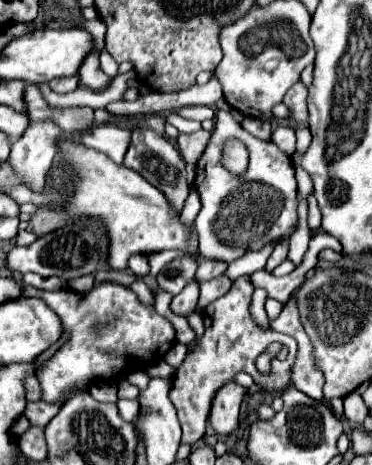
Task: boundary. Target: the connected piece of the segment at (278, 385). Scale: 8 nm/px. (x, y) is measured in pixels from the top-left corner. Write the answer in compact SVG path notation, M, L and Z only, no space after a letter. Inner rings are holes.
M240 277L232 283L232 287L228 289L226 295L212 301L206 307L206 311L202 313L206 333L200 339L200 345L186 355L184 363L180 365L180 369L174 375L172 389L170 389L170 401L174 403L174 407L178 411L180 425L182 425L182 443L196 443L198 439L204 437L212 399L222 385L234 381L236 373L240 373L240 371L248 373L254 379L254 383L260 385L262 391L268 391L268 393L278 393L292 385L290 371L292 371L294 359L296 359L296 341L288 335L274 333L272 329L256 327L256 323L250 315L252 293L254 293L254 285L250 283L250 279ZM274 341L288 347L288 359L284 359L284 361L272 359L272 375L260 375L256 371L254 361Z

